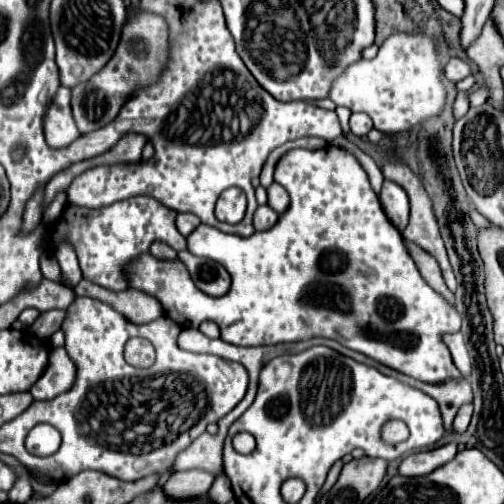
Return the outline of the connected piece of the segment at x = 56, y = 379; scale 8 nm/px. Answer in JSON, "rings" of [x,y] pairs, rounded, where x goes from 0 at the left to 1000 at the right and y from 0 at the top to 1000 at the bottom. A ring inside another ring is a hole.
{"rings":[[[129,688],[97,696],[97,724],[77,756],[58,772],[65,792],[105,792],[129,780],[149,760],[149,720],[133,704]]]}

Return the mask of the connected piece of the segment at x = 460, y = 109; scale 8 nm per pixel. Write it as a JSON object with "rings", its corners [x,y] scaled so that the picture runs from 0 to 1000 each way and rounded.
{"rings":[[[911,181],[907,200],[903,200],[903,212],[899,212],[903,236],[911,236],[915,228],[923,228],[927,216],[931,216],[931,185],[927,185],[927,181]]]}

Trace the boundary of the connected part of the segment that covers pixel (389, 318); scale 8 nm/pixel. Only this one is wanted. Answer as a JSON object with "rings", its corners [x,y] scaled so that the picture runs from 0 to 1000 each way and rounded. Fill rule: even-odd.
{"rings":[[[665,288],[629,300],[577,296],[554,315],[546,359],[569,375],[577,407],[562,427],[554,427],[554,438],[538,454],[502,462],[486,474],[415,446],[395,446],[371,470],[371,490],[383,506],[431,518],[454,538],[462,565],[450,585],[415,589],[391,577],[367,526],[353,512],[319,518],[296,502],[280,506],[272,522],[252,534],[256,569],[304,581],[323,605],[327,625],[355,637],[359,649],[395,649],[391,629],[399,629],[399,641],[427,637],[438,653],[438,673],[458,685],[550,685],[617,669],[649,669],[843,760],[875,760],[895,748],[915,748],[895,716],[887,685],[879,681],[883,661],[911,657],[915,629],[835,550],[796,462],[760,423],[760,411],[708,312]]]}

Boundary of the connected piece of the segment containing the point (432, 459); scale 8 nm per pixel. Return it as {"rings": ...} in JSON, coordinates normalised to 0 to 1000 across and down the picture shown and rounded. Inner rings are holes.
{"rings":[[[887,879],[879,887],[855,891],[855,895],[835,895],[835,899],[819,899],[812,907],[804,907],[792,923],[792,938],[804,946],[835,946],[835,942],[851,942],[855,935],[871,931],[875,923],[891,919],[899,907],[907,903],[907,883],[903,879]]]}

